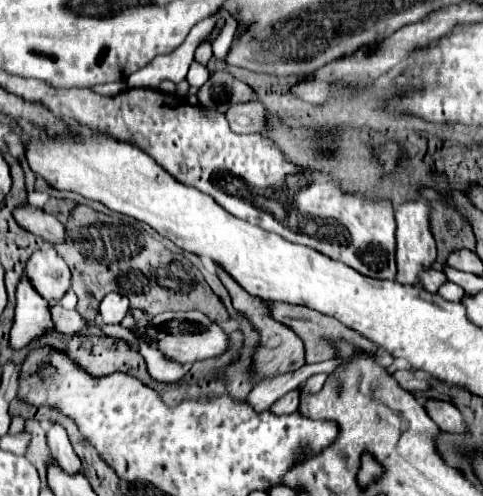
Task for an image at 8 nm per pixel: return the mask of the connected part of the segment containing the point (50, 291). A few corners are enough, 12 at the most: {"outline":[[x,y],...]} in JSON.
{"outline":[[49,247],[27,261],[25,277],[47,301],[69,291],[71,271]]}

